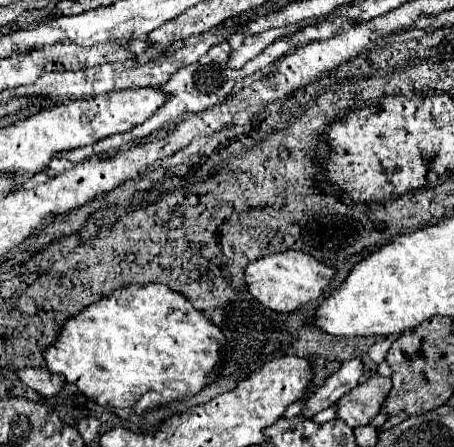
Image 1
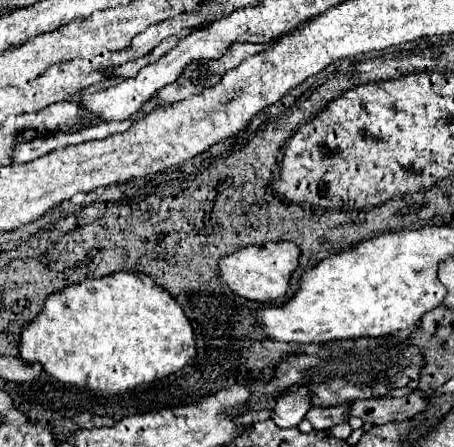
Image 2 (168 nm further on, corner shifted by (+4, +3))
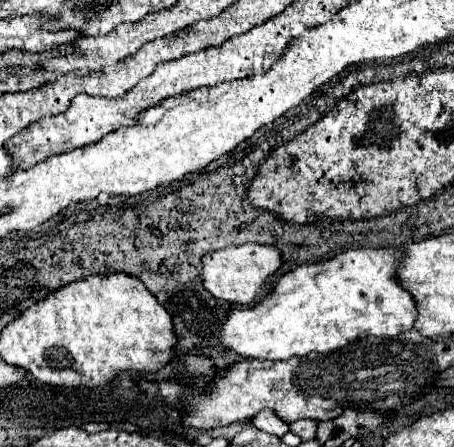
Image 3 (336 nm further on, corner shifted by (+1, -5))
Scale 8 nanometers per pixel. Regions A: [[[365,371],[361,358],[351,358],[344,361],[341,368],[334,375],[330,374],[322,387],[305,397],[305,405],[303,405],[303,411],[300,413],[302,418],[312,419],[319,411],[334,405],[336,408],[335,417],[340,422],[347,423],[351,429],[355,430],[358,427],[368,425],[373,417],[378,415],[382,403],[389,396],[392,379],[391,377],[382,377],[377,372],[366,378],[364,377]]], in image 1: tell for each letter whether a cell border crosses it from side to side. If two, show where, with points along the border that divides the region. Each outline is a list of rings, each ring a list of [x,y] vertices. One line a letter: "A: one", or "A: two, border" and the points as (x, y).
A: two, border (363, 376), (353, 388), (344, 393), (334, 404)

